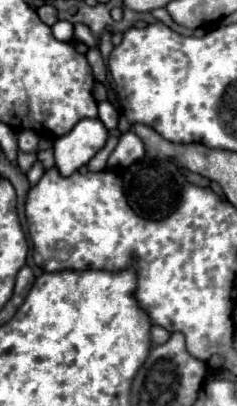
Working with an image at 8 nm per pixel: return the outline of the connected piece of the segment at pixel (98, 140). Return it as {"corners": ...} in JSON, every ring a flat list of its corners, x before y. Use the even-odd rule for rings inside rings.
{"corners":[[81,119,67,135,55,141,55,163,61,175,71,175,89,163,103,149,109,137,107,127,99,119]]}

